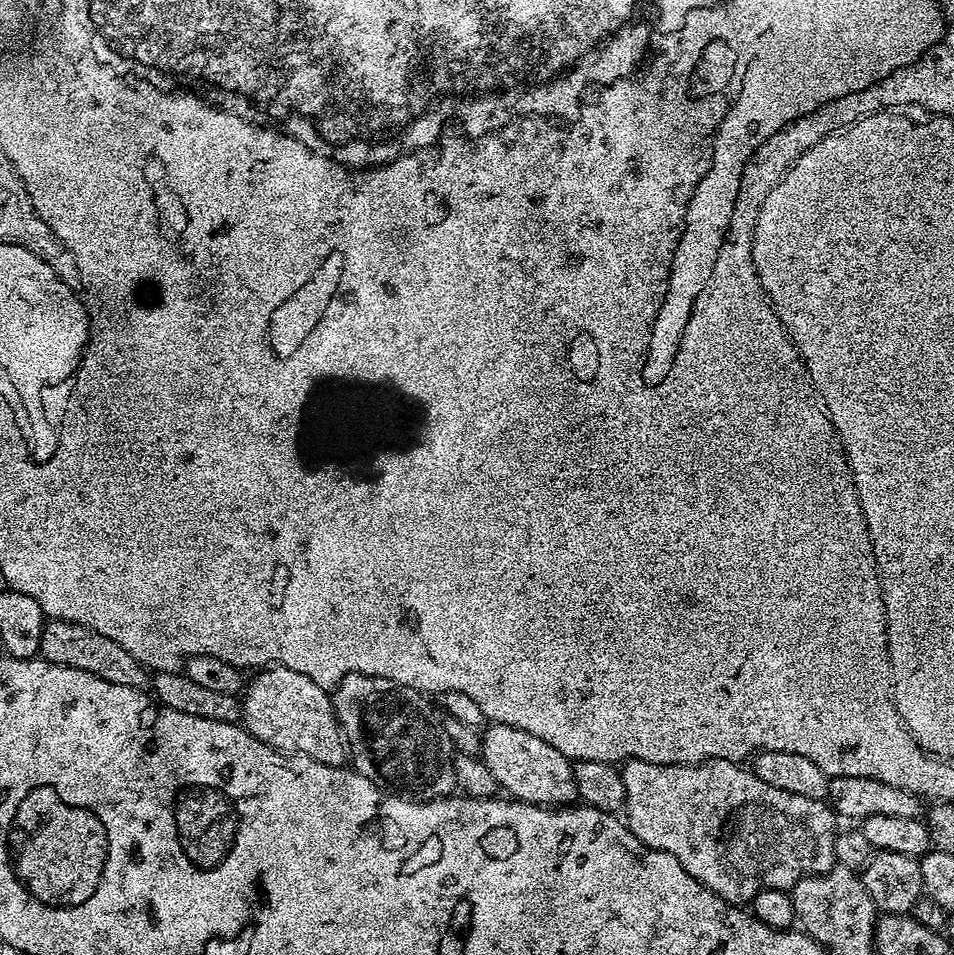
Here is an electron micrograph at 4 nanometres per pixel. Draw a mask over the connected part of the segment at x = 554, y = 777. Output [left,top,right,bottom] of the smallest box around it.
[482,723,577,806]

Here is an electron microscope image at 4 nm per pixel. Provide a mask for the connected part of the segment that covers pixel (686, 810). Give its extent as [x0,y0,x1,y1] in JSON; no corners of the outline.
[619,760,838,906]

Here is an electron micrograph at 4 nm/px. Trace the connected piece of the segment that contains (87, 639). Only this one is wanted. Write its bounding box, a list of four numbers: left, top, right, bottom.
[40,619,150,690]

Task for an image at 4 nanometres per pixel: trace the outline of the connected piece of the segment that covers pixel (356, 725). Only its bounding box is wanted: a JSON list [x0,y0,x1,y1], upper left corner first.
[331,672,457,800]

